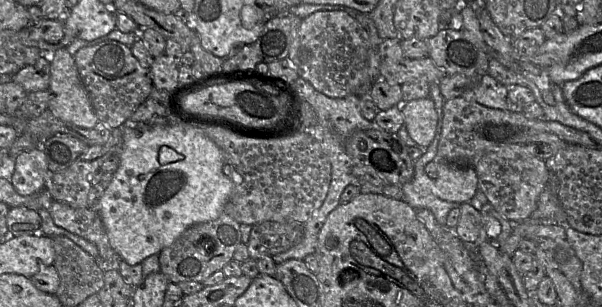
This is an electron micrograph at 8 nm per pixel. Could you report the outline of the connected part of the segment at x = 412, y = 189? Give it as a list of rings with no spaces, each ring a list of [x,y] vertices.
[[[421,158],[415,161],[413,178],[402,186],[403,200],[414,209],[430,210],[436,221],[446,226],[449,212],[461,204],[442,200],[434,193],[434,180],[425,172],[425,166]]]

